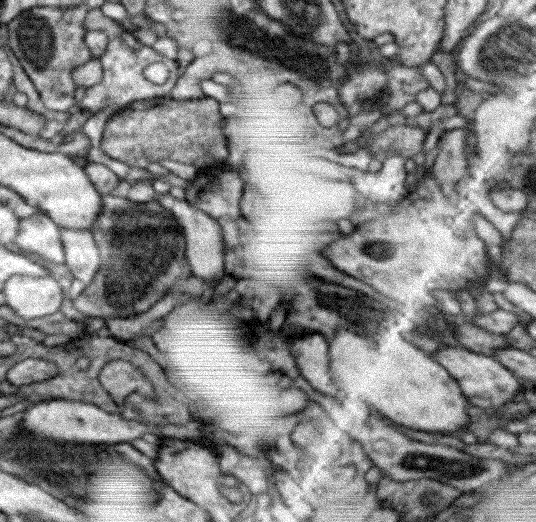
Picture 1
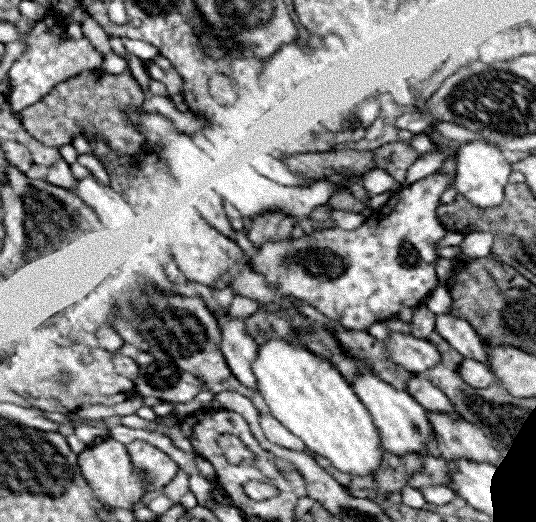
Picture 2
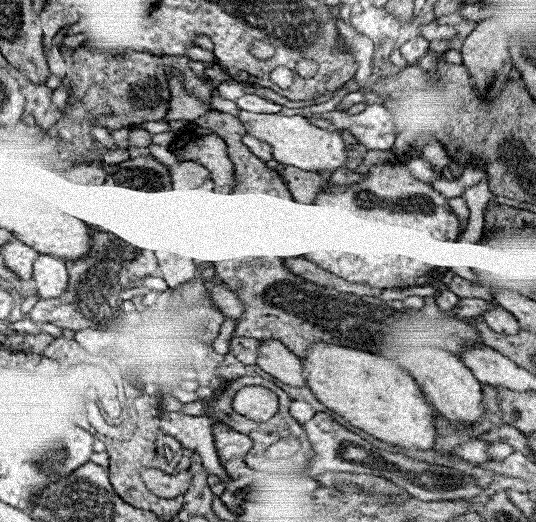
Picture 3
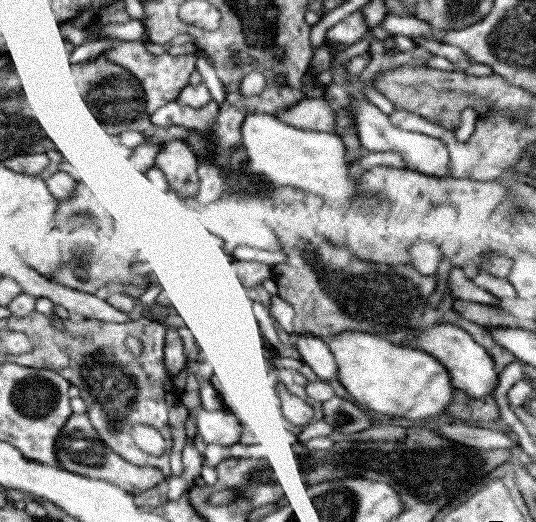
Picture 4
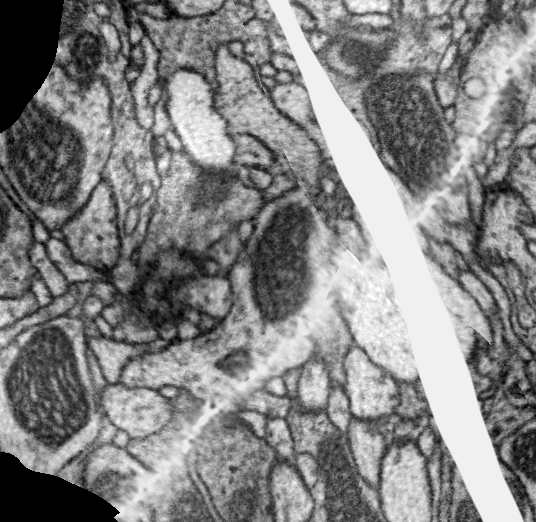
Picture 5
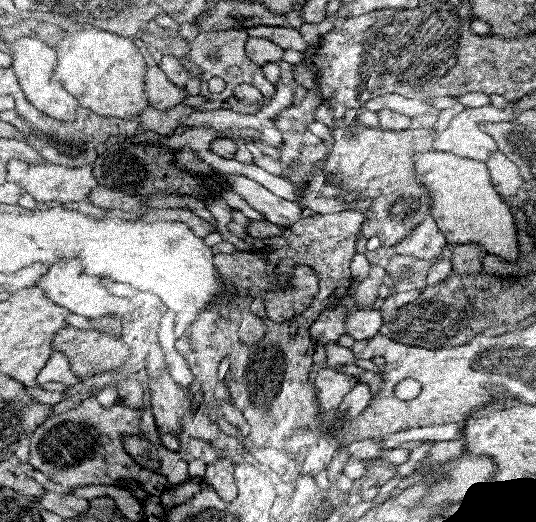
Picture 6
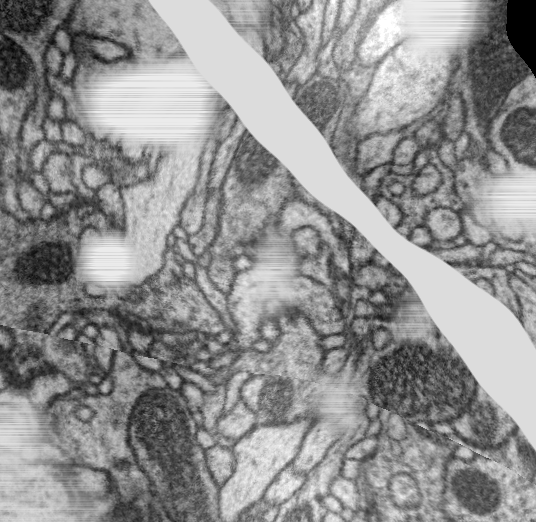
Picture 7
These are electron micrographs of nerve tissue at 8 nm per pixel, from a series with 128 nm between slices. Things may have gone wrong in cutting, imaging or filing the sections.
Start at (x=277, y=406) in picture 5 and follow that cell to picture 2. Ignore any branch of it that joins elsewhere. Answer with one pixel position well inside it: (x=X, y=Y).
(x=424, y=322)

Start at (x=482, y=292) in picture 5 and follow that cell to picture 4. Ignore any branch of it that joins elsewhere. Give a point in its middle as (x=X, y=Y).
(x=321, y=392)

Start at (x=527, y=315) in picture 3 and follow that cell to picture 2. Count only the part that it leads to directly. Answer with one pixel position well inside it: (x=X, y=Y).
(x=459, y=333)

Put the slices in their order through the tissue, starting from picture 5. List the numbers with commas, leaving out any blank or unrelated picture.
5, 2, 1, 3, 4, 7, 6

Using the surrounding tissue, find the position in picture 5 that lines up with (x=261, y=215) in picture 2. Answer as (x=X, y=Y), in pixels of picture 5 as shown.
(x=236, y=197)

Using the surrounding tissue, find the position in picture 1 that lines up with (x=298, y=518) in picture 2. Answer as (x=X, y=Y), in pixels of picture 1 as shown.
(x=373, y=493)

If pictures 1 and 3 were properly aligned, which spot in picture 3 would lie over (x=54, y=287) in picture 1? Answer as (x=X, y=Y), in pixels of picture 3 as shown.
(x=13, y=298)

